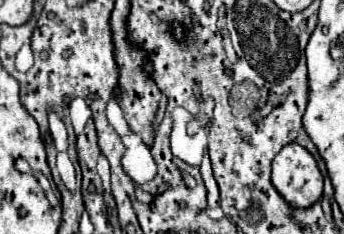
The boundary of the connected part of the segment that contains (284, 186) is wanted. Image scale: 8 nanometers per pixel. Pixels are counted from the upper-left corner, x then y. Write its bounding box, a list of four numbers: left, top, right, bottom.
[271,144,323,208]

